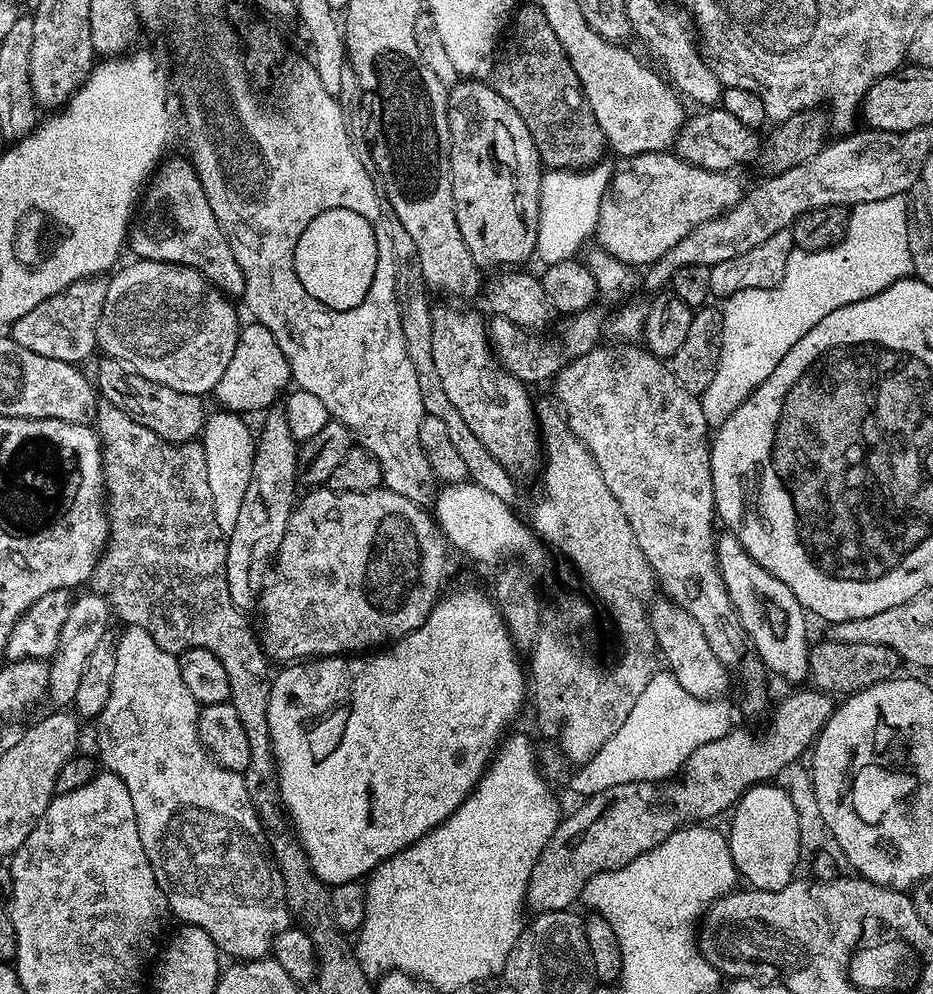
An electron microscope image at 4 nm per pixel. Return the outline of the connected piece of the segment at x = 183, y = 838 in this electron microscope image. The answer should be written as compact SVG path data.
M131 626L123 629L125 632L120 637L115 637L116 653L114 654L114 682L110 682L110 698L106 698L106 704L102 706L96 728L96 748L100 751L98 760L107 771L113 772L126 786L130 793L130 802L134 802L134 818L138 822L138 838L142 838L142 850L146 850L146 858L150 858L150 866L154 870L154 878L166 894L168 911L173 917L180 919L181 925L193 924L206 934L210 934L216 947L225 957L235 958L237 961L258 960L267 957L272 950L272 940L282 930L290 927L290 913L288 904L284 900L284 887L282 886L282 874L278 870L276 860L272 856L270 846L266 842L266 834L262 822L252 805L250 794L246 790L246 782L241 773L234 770L226 770L220 767L208 751L202 746L198 738L198 718L201 705L197 704L194 694L186 690L186 682L182 682L182 670L179 659L173 653L162 650L146 630Z

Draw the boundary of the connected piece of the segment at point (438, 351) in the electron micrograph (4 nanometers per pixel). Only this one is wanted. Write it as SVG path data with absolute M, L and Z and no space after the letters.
M440 306L432 309L434 326L434 364L446 398L454 402L458 414L474 430L474 438L502 462L513 477L520 478L524 468L539 469L542 441L538 431L538 408L532 405L529 385L504 371L488 342L485 317L476 312L451 312Z

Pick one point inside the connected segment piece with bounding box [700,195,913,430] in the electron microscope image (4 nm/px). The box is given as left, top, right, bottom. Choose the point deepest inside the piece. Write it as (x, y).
(758, 326)

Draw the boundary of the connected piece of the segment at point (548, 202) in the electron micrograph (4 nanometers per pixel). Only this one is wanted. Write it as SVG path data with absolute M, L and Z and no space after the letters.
M597 162L591 168L583 170L548 170L542 176L542 203L540 205L540 234L536 243L536 256L544 259L545 265L573 259L580 246L595 233L602 198L612 179L613 165Z

